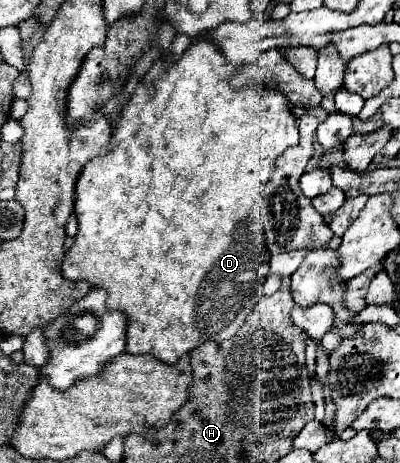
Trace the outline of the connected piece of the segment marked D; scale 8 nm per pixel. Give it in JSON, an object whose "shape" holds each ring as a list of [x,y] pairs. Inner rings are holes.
{"shape":[[[204,37],[194,39],[192,45],[170,65],[166,65],[164,61],[156,61],[152,69],[146,73],[144,81],[136,87],[130,101],[122,107],[116,131],[110,139],[108,153],[96,157],[90,165],[86,165],[82,177],[78,179],[76,205],[74,205],[74,213],[78,217],[78,235],[74,245],[64,255],[62,273],[70,281],[88,281],[92,289],[104,289],[108,293],[106,309],[122,311],[126,315],[126,353],[130,355],[150,353],[164,363],[176,363],[182,355],[190,353],[192,349],[196,349],[206,341],[230,339],[244,325],[246,317],[254,311],[254,305],[258,305],[262,297],[262,287],[268,275],[268,261],[270,261],[266,223],[275,227],[273,215],[270,215],[270,205],[266,203],[262,189],[266,187],[266,181],[270,181],[274,163],[276,169],[278,159],[284,157],[290,151],[290,147],[298,145],[298,119],[292,115],[286,97],[278,91],[270,89],[258,91],[256,85],[238,91],[232,89],[230,77],[238,69],[240,67],[226,63],[224,55],[214,47],[214,43]],[[148,85],[156,89],[154,97],[148,95]]]}

